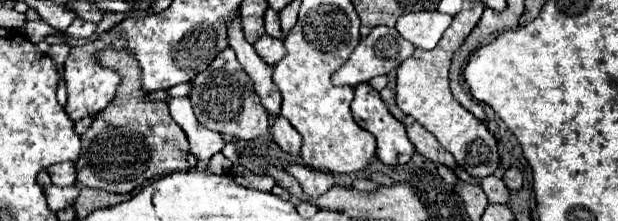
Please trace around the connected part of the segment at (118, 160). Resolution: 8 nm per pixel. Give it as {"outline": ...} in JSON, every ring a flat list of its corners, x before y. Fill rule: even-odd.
{"outline":[[104,47,104,51,98,53,98,63,116,71,122,77,122,83,120,89,116,89,112,103,94,117,92,125,82,135,82,153,76,161,78,181,94,189,130,193,144,181,172,171,190,169,186,161,186,133,170,117,166,101,146,99,148,93,140,89,140,67,136,59,132,59,132,53,116,51,116,47]]}

